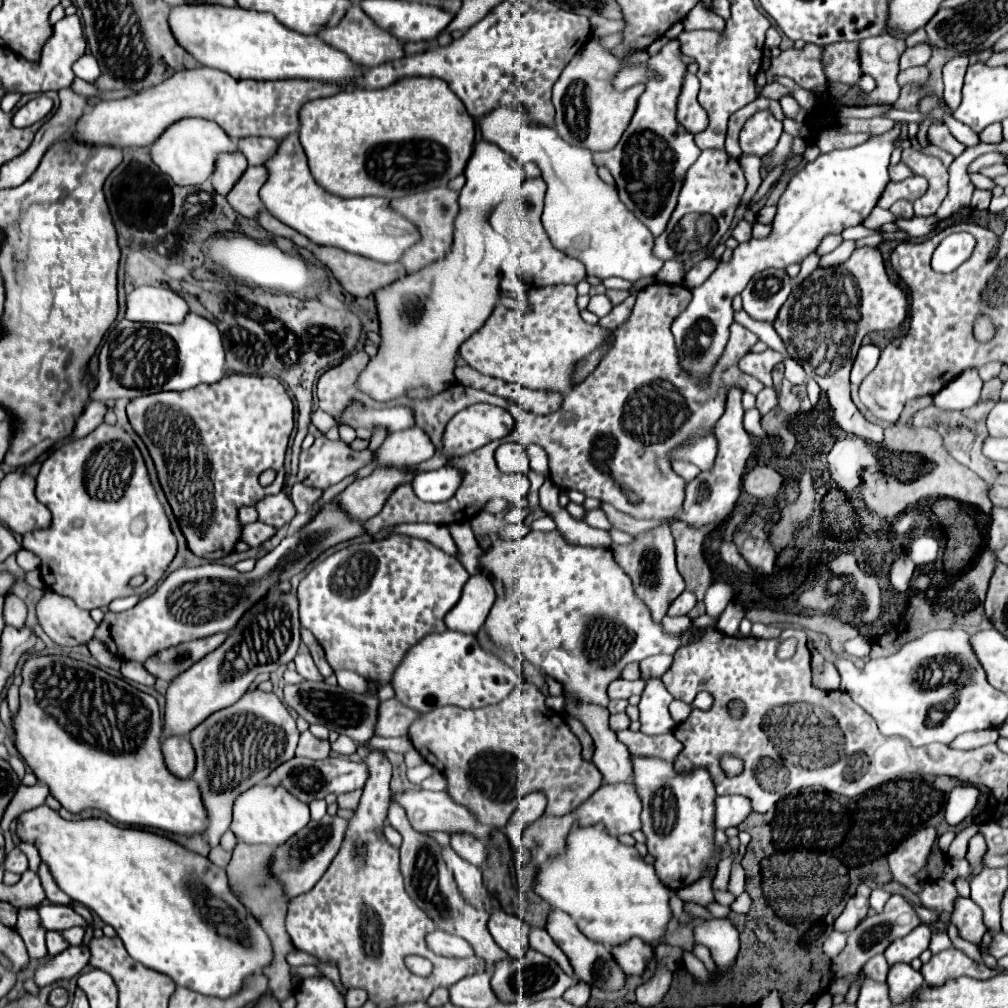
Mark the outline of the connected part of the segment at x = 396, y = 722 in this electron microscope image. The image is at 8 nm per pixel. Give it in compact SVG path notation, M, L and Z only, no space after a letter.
M396 698L380 702L378 708L378 722L376 722L376 736L406 736L408 726L414 722L418 712L406 708Z

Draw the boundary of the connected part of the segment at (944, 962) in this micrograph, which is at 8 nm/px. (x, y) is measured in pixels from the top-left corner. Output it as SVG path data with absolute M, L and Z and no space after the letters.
M948 948L930 958L928 964L922 966L920 974L924 976L924 982L928 986L940 986L948 978L958 978L958 976L970 976L970 978L992 978L1000 974L1002 968L986 968L986 964L976 962L968 958L962 950L958 948Z

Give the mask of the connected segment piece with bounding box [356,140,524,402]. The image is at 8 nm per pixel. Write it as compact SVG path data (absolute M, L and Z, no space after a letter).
M480 140L474 146L474 154L466 166L464 176L466 184L458 196L460 212L454 220L454 240L448 254L404 276L404 280L388 284L388 288L382 288L380 292L374 292L380 322L380 346L378 354L372 356L368 366L358 374L356 388L376 402L388 402L400 396L424 400L424 396L436 396L436 392L444 392L444 388L450 388L456 382L454 366L460 344L468 340L472 332L478 332L496 308L500 290L500 264L510 250L510 242L502 234L494 232L494 228L490 226L490 214L496 204L500 204L512 190L518 190L522 186L524 170L512 154L500 150L492 142Z

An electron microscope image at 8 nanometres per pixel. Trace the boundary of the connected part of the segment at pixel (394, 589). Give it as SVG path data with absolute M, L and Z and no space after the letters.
M388 536L382 540L352 544L316 564L300 582L300 626L308 628L326 652L326 660L334 672L352 670L380 686L392 680L402 656L418 640L432 632L444 632L444 616L456 606L462 586L470 574L458 558L444 554L426 540L410 536Z

